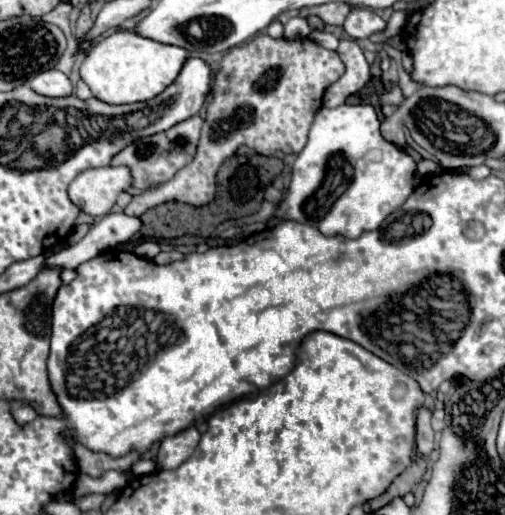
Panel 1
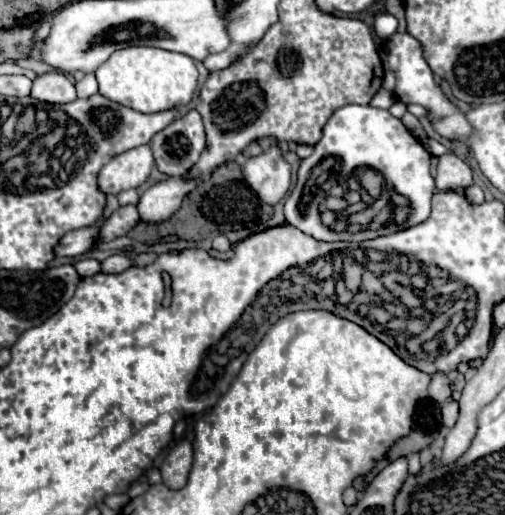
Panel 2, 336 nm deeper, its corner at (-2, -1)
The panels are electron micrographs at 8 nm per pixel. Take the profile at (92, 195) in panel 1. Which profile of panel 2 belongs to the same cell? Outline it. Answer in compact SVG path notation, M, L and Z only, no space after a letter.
M140 145L116 155L100 169L98 185L106 195L118 195L124 189L140 187L154 167L150 145Z

